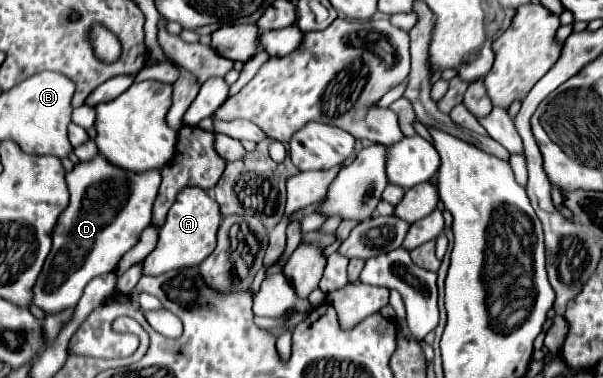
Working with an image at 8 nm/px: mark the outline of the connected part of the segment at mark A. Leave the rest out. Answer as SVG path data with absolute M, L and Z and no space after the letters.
M185 188L183 192L179 192L175 204L167 214L165 224L159 230L155 250L143 262L143 274L159 276L175 268L197 268L215 250L215 236L219 224L219 204L215 204L215 200L199 188Z

